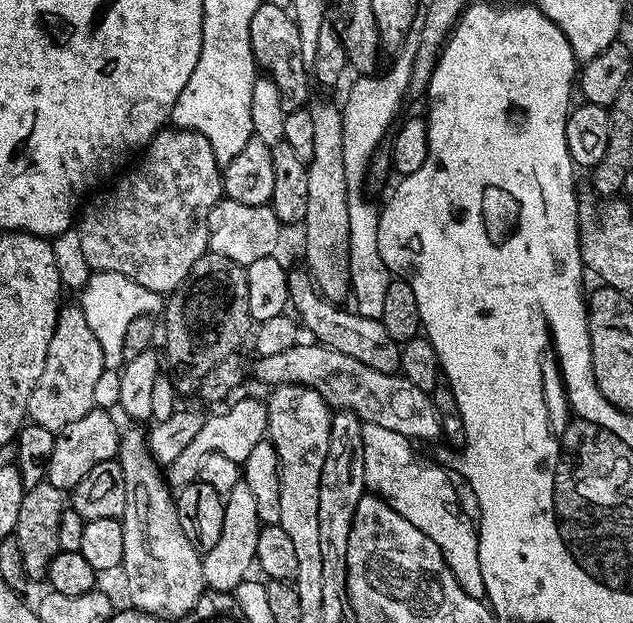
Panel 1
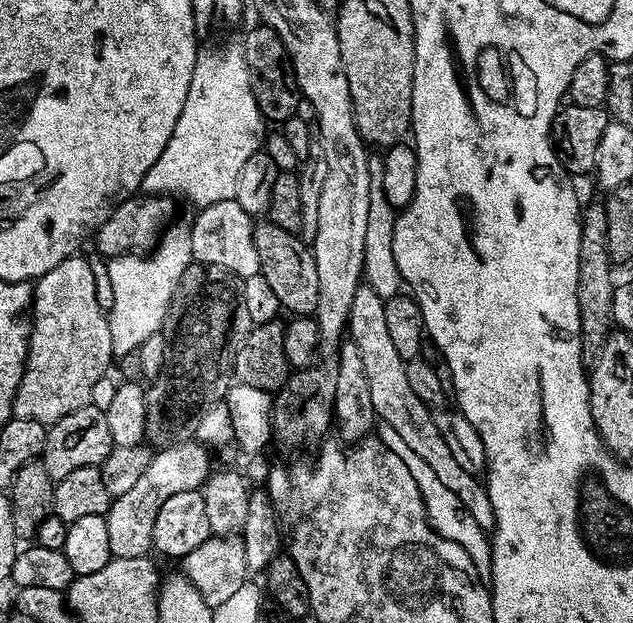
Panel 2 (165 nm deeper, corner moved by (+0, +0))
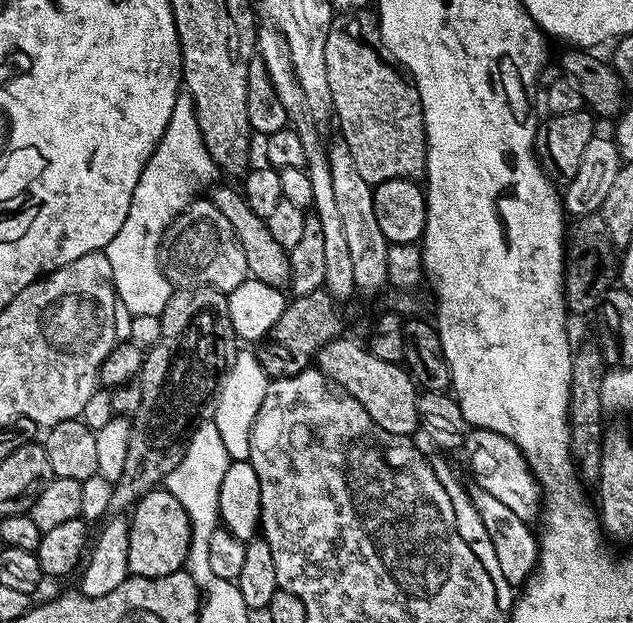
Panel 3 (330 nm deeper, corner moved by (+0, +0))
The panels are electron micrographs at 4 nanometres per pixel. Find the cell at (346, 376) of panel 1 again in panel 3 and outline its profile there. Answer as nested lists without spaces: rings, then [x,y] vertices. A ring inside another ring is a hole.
[[[472,428],[462,448],[463,451],[468,451],[468,468],[472,471],[471,479],[474,483],[482,486],[486,494],[494,494],[494,498],[498,498],[498,502],[504,503],[508,509],[514,510],[518,518],[535,521],[536,510],[538,516],[542,502],[542,489],[515,440],[489,428]]]

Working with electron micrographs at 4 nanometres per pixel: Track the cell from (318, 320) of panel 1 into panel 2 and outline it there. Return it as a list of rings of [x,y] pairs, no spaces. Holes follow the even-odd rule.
[[[269,220],[259,221],[252,231],[261,276],[266,278],[283,311],[294,316],[313,315],[318,300],[318,270],[309,245],[293,232]]]

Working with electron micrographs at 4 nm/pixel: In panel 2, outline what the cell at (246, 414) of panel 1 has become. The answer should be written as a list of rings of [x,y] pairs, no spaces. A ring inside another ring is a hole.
[[[199,442],[175,444],[169,448],[159,449],[153,455],[150,466],[142,470],[142,478],[126,494],[115,497],[108,508],[106,526],[110,534],[110,550],[115,558],[138,558],[148,556],[153,551],[152,535],[154,518],[158,510],[173,494],[194,492],[204,486],[214,466],[208,461],[209,449]]]

